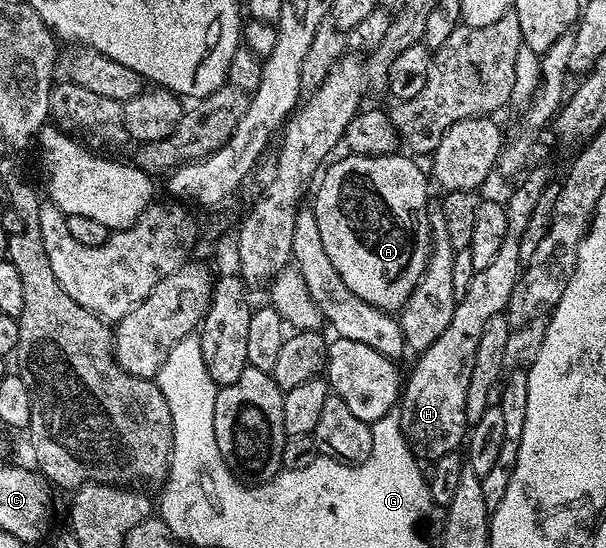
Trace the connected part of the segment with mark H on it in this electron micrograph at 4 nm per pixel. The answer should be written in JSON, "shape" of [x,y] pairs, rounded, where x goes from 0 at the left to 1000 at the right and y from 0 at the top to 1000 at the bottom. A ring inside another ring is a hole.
{"shape":[[[888,301],[870,319],[868,332],[832,367],[835,425],[828,431],[818,465],[784,496],[779,516],[772,516],[772,531],[766,531],[766,538],[754,544],[746,568],[746,589],[739,589],[739,599],[728,608],[726,619],[719,619],[719,626],[713,626],[713,633],[688,646],[690,661],[685,662],[677,688],[673,681],[668,690],[660,719],[663,790],[670,796],[670,808],[685,836],[698,843],[713,845],[726,838],[726,830],[751,825],[771,796],[772,692],[779,692],[785,633],[792,628],[792,611],[799,611],[799,595],[804,593],[805,582],[812,582],[812,575],[820,571],[833,571],[838,546],[855,520],[865,489],[863,478],[858,476],[858,429],[865,429],[871,400],[878,400],[884,363],[909,330],[906,312]]]}

